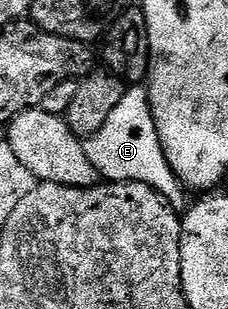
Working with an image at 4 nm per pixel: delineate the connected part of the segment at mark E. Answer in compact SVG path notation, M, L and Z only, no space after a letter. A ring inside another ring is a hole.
M127 87L124 98L116 105L116 110L108 114L108 122L96 130L85 141L88 162L96 166L99 177L110 182L124 184L143 184L156 190L175 212L185 213L188 207L187 193L184 185L178 180L178 175L168 166L162 143L156 130L156 122L150 109L150 93L145 87Z

